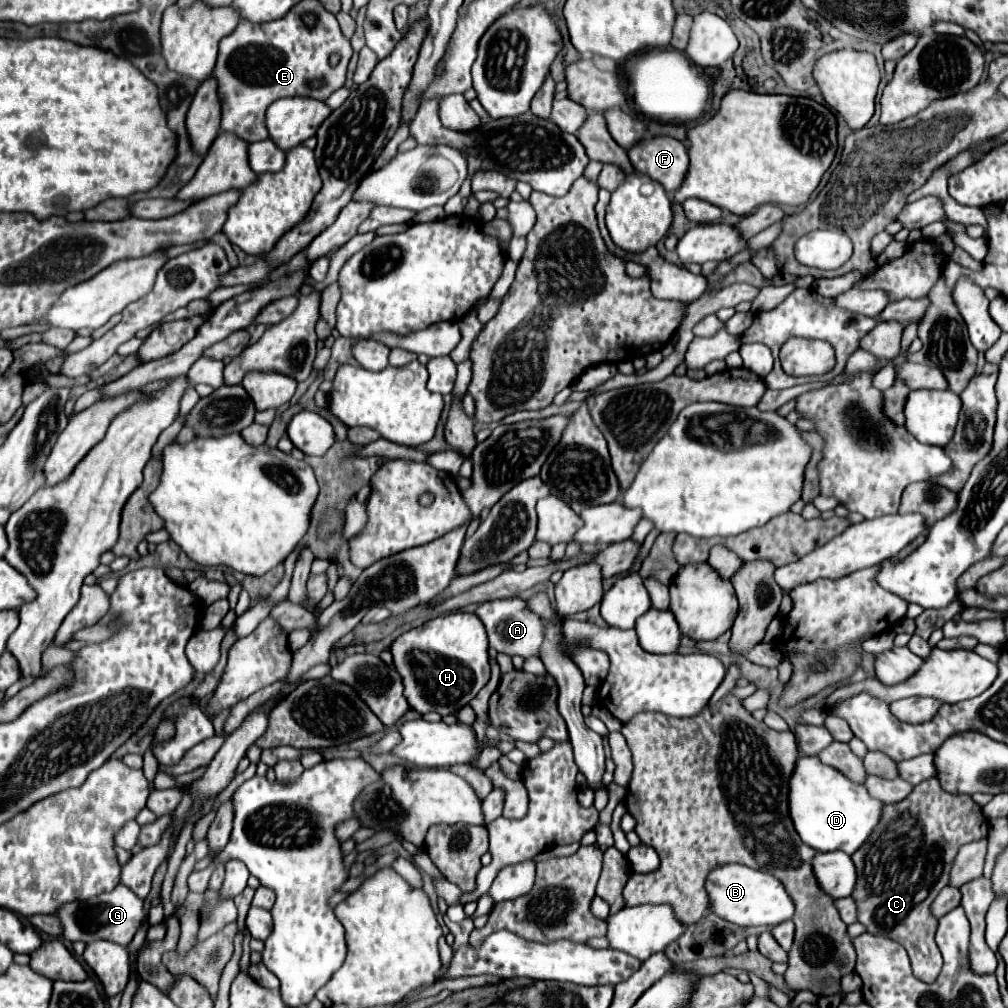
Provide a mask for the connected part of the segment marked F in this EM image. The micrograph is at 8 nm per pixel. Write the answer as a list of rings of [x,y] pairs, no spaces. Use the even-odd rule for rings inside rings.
[[[668,135],[644,139],[644,143],[628,151],[628,157],[638,173],[662,183],[668,193],[674,193],[682,185],[688,169],[686,145]]]

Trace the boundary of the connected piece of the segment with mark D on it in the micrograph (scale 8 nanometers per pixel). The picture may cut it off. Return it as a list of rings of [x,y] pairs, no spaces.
[[[800,757],[796,761],[796,767],[794,767],[794,773],[792,773],[788,787],[790,787],[788,811],[792,815],[792,823],[796,827],[796,833],[800,835],[800,839],[806,845],[810,845],[816,851],[836,851],[836,849],[840,849],[840,851],[852,855],[856,851],[856,847],[860,847],[868,839],[868,835],[872,833],[872,829],[880,821],[882,801],[870,797],[864,785],[852,783],[848,777],[844,777],[834,767],[824,765],[818,757]]]

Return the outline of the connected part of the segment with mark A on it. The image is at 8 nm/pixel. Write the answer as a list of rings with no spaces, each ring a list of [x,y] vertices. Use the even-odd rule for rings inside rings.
[[[512,597],[512,599],[486,601],[484,605],[478,607],[476,615],[486,627],[490,647],[496,649],[498,653],[506,653],[510,657],[520,655],[524,659],[540,657],[540,643],[544,641],[544,621],[538,615],[532,615],[532,611],[528,611],[528,605],[524,599]]]

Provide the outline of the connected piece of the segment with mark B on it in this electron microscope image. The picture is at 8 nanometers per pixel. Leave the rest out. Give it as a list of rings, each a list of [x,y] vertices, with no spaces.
[[[728,863],[720,865],[718,869],[712,869],[706,879],[706,891],[710,895],[710,911],[740,927],[780,925],[782,921],[788,921],[794,915],[794,905],[784,885],[776,877],[750,869],[746,865]]]

